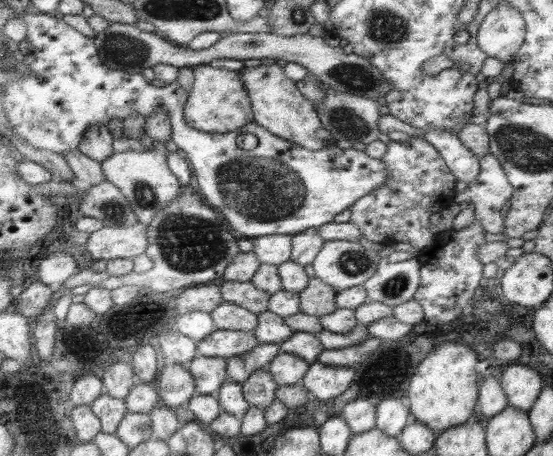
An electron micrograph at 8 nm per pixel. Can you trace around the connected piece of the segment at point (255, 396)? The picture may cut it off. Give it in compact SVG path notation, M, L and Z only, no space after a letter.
M254 370L244 382L241 383L244 400L251 406L268 407L274 400L277 384L272 380L271 374L266 370Z

